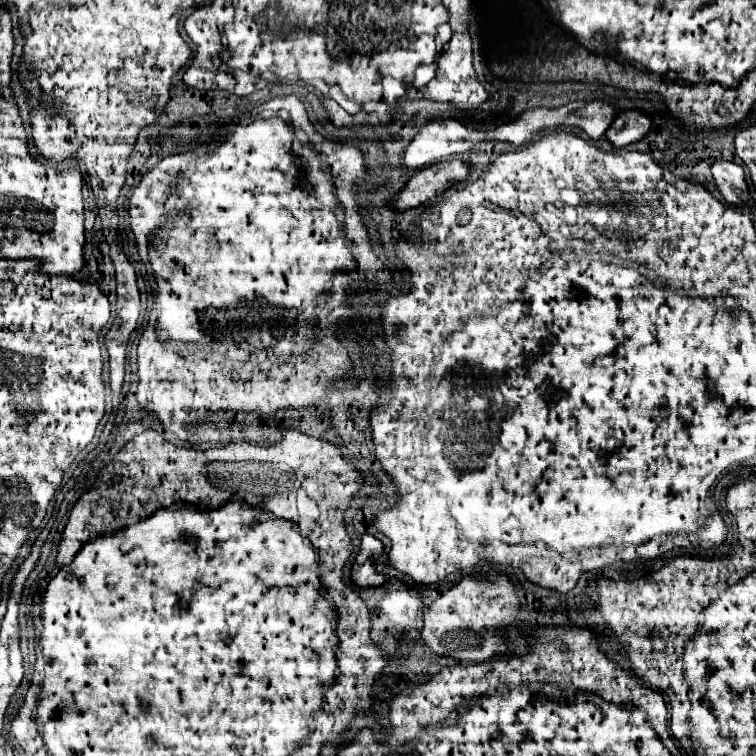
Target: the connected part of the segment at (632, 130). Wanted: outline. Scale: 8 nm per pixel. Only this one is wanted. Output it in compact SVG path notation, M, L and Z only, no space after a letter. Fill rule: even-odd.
M621 111L613 127L603 135L613 147L625 147L639 141L651 129L651 119L641 111Z

